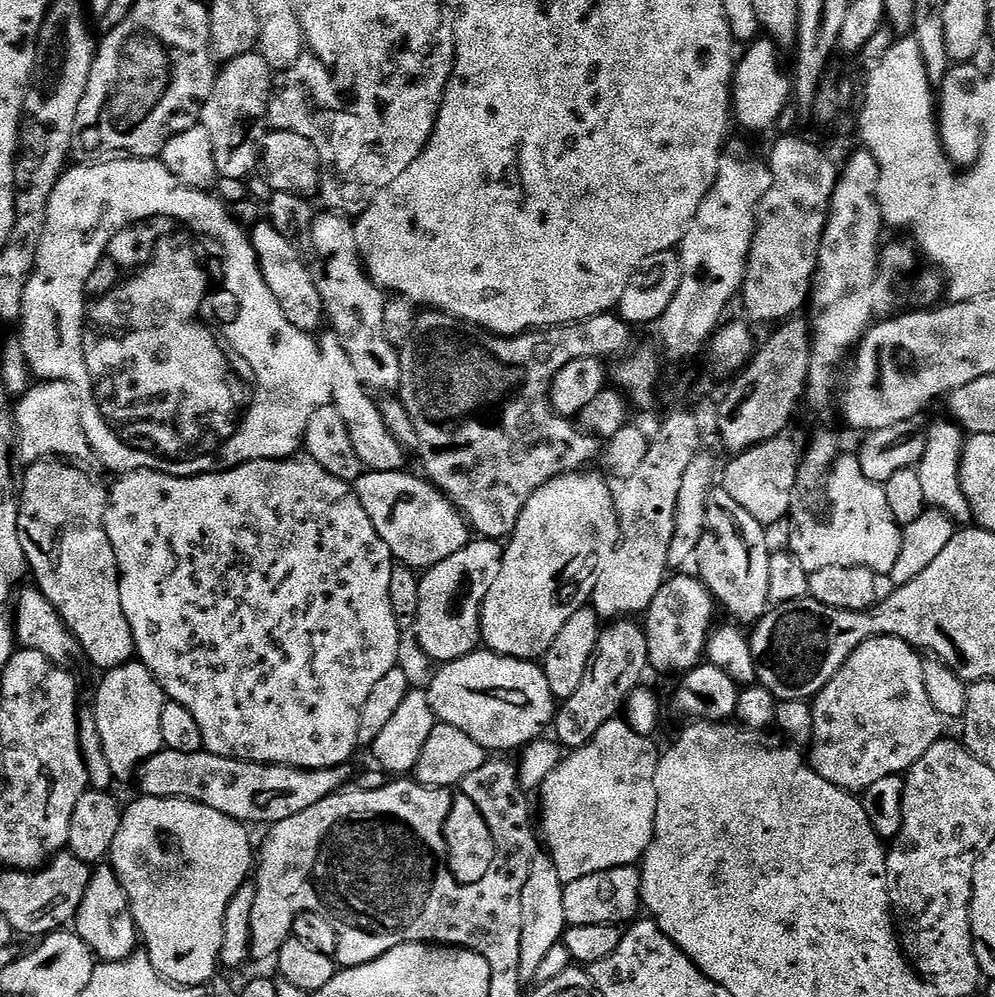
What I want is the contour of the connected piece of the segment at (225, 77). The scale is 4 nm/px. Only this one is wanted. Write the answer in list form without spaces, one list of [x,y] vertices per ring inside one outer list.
[[[256,52],[227,61],[219,69],[210,98],[204,103],[202,123],[206,130],[210,130],[216,170],[223,179],[225,176],[228,180],[247,181],[257,167],[260,124],[262,128],[267,121],[268,102],[274,96],[272,76],[274,70]]]

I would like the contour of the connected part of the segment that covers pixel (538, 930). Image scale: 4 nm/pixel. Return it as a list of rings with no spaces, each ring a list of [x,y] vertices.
[[[537,854],[530,866],[530,874],[526,886],[522,890],[522,951],[518,958],[521,981],[536,980],[542,962],[546,962],[546,954],[555,944],[564,939],[566,929],[566,909],[562,906],[564,883],[558,878],[558,866],[554,866],[551,855]]]

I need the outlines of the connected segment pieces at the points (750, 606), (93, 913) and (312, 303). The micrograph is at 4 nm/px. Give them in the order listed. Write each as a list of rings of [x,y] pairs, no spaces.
[[[723,486],[712,488],[706,498],[706,522],[708,531],[702,534],[702,542],[698,542],[695,571],[713,597],[728,607],[733,621],[744,626],[755,625],[770,607],[770,547],[765,525],[750,518]]]
[[[100,866],[93,871],[86,898],[82,898],[82,906],[76,911],[75,928],[101,961],[124,960],[137,951],[138,929],[132,917],[132,907],[128,904],[116,871],[110,866]]]
[[[271,222],[263,223],[251,229],[250,239],[262,278],[266,286],[270,286],[270,294],[274,294],[278,306],[282,306],[282,314],[286,314],[288,321],[298,326],[298,330],[309,334],[319,333],[320,323],[325,323],[326,313],[322,294],[318,294],[316,279],[312,277],[312,268],[304,265],[300,257],[303,256],[301,249],[291,244]]]

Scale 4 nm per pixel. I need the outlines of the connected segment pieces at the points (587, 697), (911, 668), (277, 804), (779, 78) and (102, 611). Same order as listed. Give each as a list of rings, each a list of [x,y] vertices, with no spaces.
[[[632,618],[613,619],[600,633],[578,691],[559,705],[554,717],[555,739],[568,750],[581,748],[590,742],[606,722],[621,715],[628,695],[641,687],[643,680],[640,679],[649,668],[648,635],[643,627]]]
[[[893,636],[870,638],[846,658],[846,662],[826,682],[826,686],[811,701],[814,714],[814,730],[810,741],[810,763],[816,773],[826,782],[839,788],[847,788],[853,794],[863,793],[865,788],[874,786],[881,778],[899,776],[930,750],[945,735],[945,717],[934,710],[930,694],[926,694],[924,681],[924,660],[921,653]]]
[[[161,750],[154,754],[139,769],[140,792],[154,798],[174,798],[175,800],[193,800],[202,806],[210,806],[210,810],[218,810],[218,814],[226,814],[230,818],[252,824],[283,824],[286,818],[294,814],[302,814],[302,810],[310,810],[327,796],[334,796],[345,787],[344,779],[349,769],[339,768],[289,768],[286,764],[255,764],[253,760],[238,760],[235,756],[219,756],[207,750],[194,754],[182,754]]]
[[[757,38],[747,45],[744,57],[739,57],[738,63],[734,68],[732,86],[730,89],[730,104],[734,109],[734,120],[744,128],[749,128],[752,132],[764,132],[780,115],[784,112],[784,107],[789,107],[790,97],[793,95],[793,81],[789,73],[784,73],[784,68],[780,65],[781,49],[775,40],[769,38]]]
[[[60,458],[38,460],[27,465],[18,530],[28,567],[31,575],[36,575],[35,583],[40,591],[55,608],[60,609],[64,625],[75,636],[82,652],[88,655],[89,662],[99,670],[107,670],[129,663],[136,656],[136,643],[130,622],[126,622],[126,614],[122,610],[120,567],[104,525],[109,489],[103,488],[90,473],[80,468],[83,467]]]

